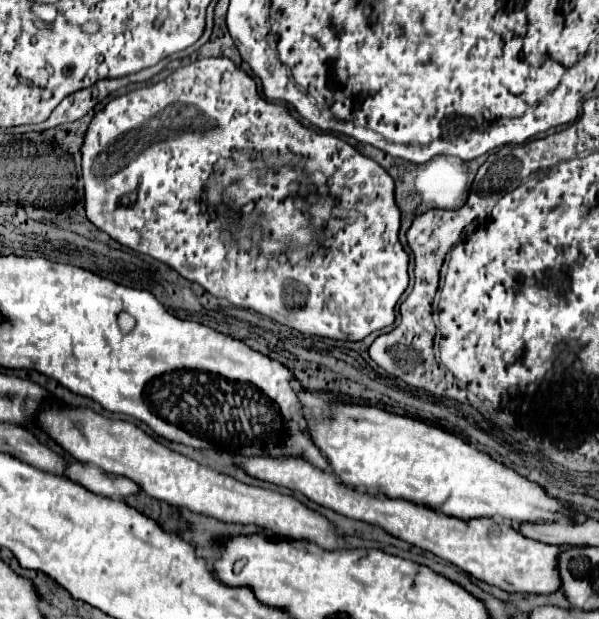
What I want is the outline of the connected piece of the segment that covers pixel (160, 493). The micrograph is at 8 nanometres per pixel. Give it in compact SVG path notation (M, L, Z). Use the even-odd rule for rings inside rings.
M56 408L42 412L42 426L46 432L76 460L94 464L110 474L122 474L132 478L142 490L158 500L164 500L172 506L186 508L196 514L206 514L222 522L232 524L254 524L262 528L268 536L278 538L300 538L318 544L324 550L336 550L342 538L342 532L324 516L310 510L300 500L280 494L276 490L248 486L238 482L228 474L214 472L198 462L168 450L144 430L126 420L106 420L104 416L84 410L84 408Z

